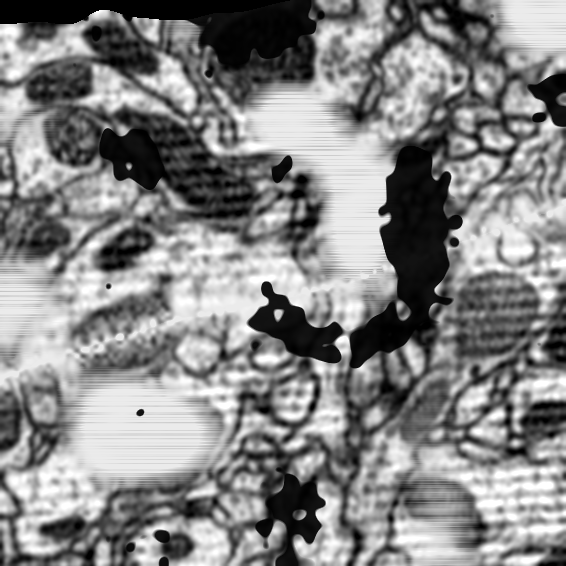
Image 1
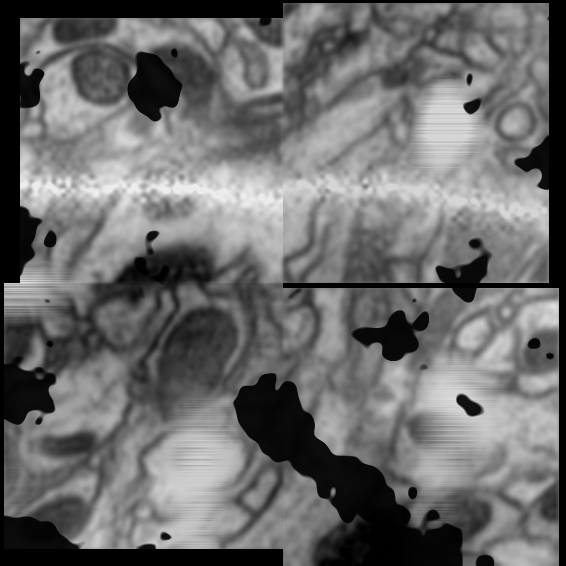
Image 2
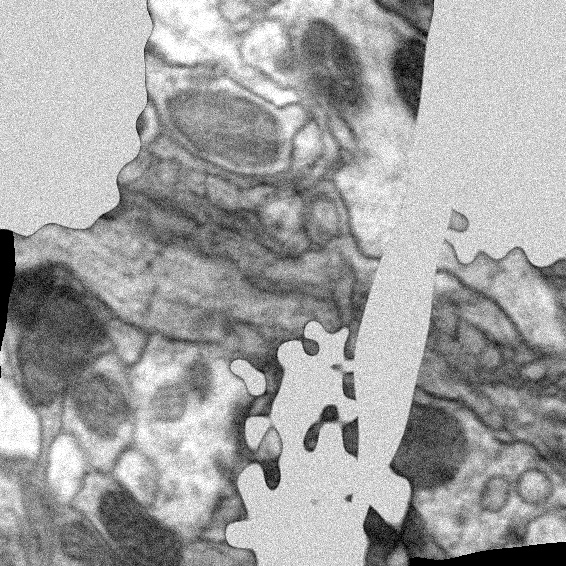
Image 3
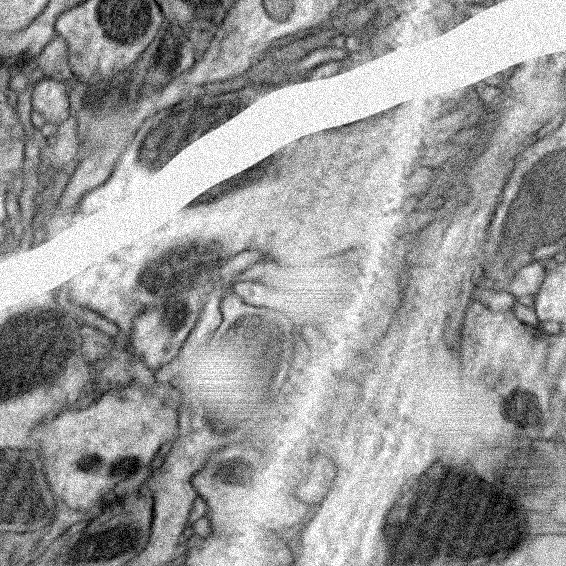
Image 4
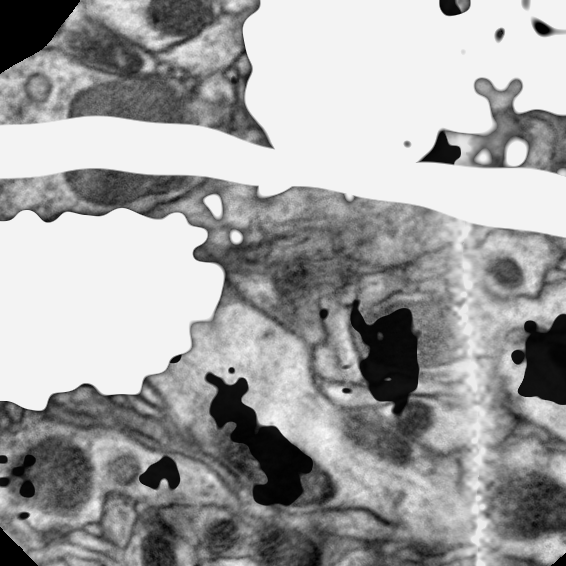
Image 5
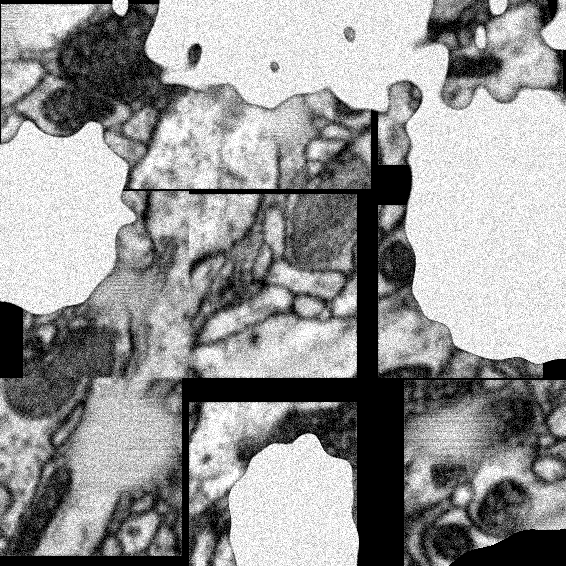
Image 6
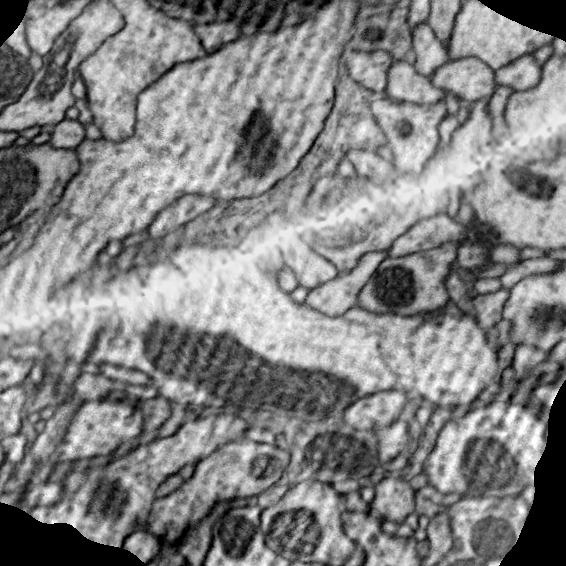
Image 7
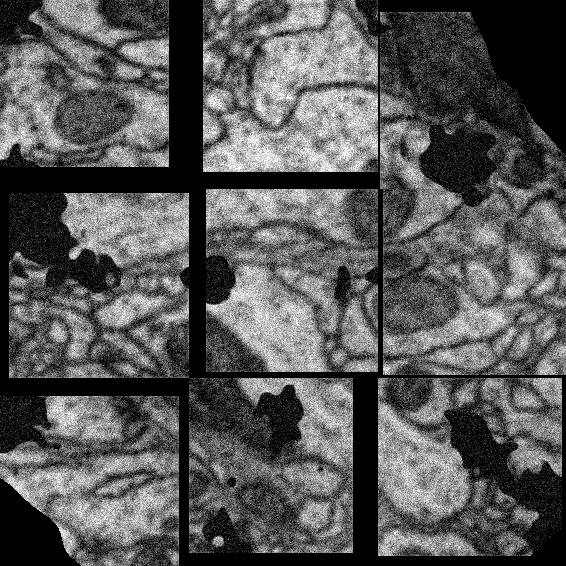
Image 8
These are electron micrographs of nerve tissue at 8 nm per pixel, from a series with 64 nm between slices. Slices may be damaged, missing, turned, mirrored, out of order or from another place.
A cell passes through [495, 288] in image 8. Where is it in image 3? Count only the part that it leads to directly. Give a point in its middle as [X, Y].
[167, 171]

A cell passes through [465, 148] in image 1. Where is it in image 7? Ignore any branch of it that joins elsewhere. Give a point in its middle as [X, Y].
[3, 372]

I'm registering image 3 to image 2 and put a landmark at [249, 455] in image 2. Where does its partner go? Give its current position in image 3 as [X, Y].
[130, 186]

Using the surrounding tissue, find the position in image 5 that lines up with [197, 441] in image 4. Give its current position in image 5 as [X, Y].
[498, 311]

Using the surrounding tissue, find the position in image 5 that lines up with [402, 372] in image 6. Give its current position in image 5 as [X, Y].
[320, 473]

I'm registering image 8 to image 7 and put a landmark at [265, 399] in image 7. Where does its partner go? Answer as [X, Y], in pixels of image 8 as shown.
[224, 424]

